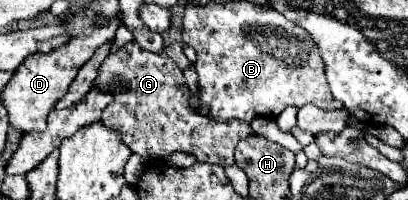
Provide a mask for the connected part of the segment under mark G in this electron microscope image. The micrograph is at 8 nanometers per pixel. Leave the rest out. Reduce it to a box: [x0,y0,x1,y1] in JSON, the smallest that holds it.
[92,41,252,167]

